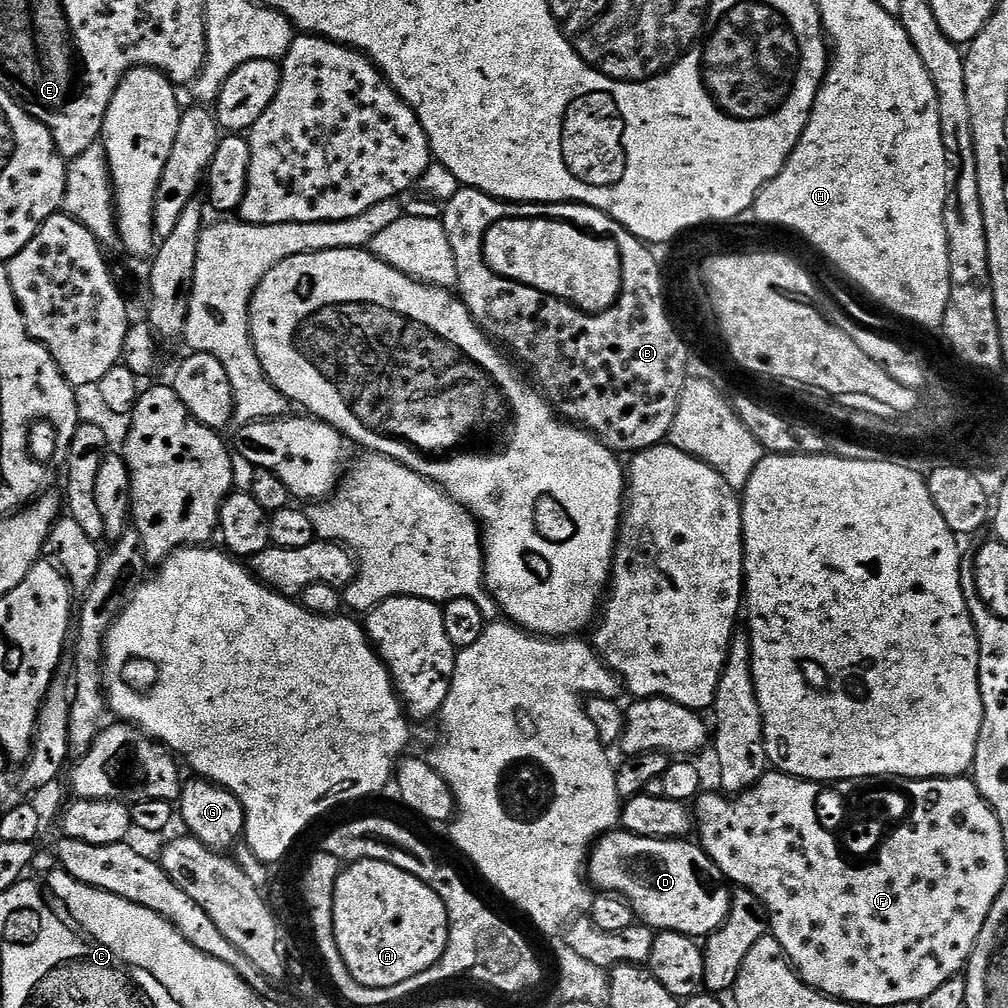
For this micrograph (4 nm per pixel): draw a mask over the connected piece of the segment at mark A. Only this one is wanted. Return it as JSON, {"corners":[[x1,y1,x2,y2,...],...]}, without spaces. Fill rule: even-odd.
{"corners":[[377,860,349,864,341,871,334,886,334,938,342,954,342,962,346,962,346,970,362,986,398,986,400,982,429,970,442,958,447,936,448,920,442,898,438,898,426,882,414,878,414,874,406,874,406,870,398,870,398,866]]}

